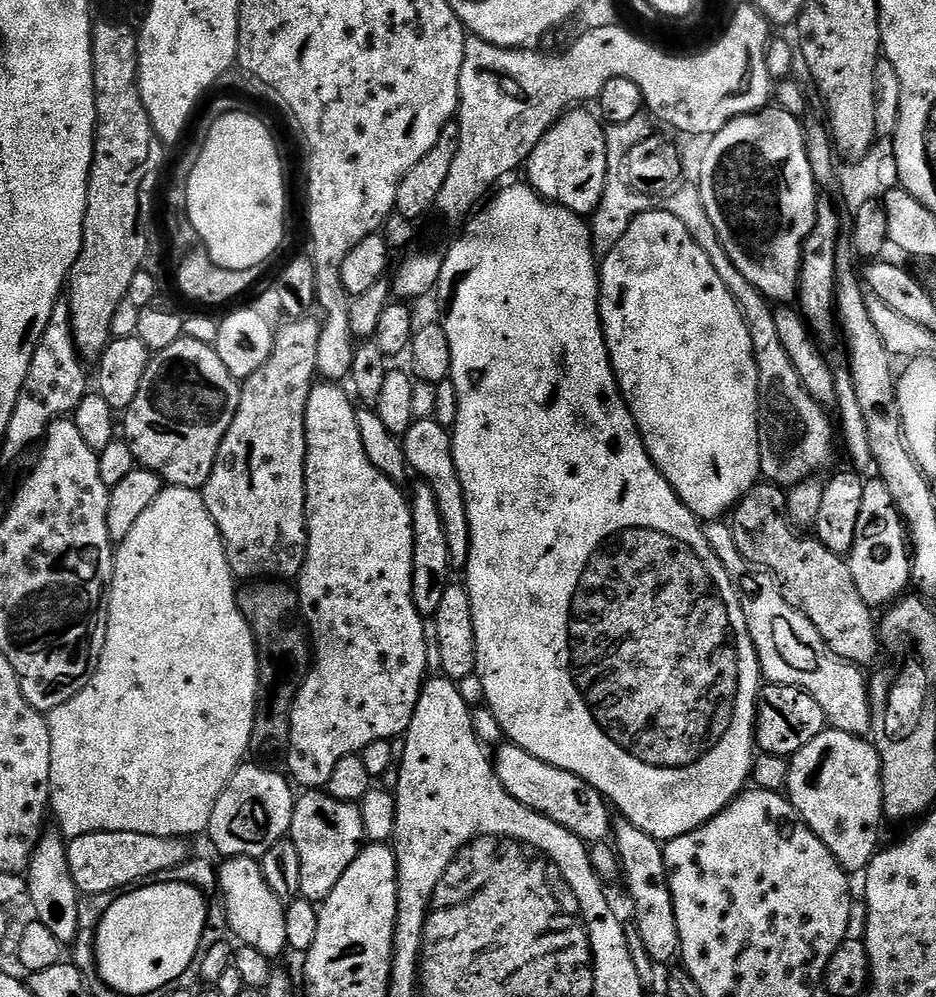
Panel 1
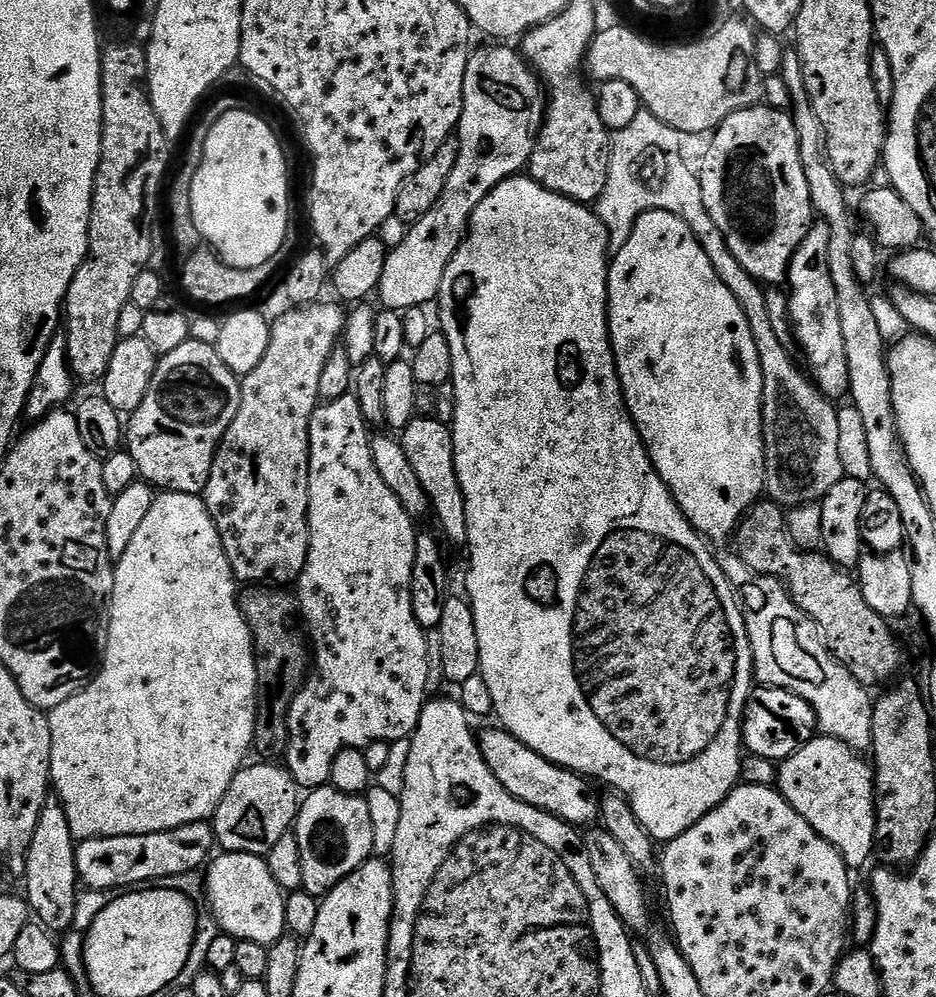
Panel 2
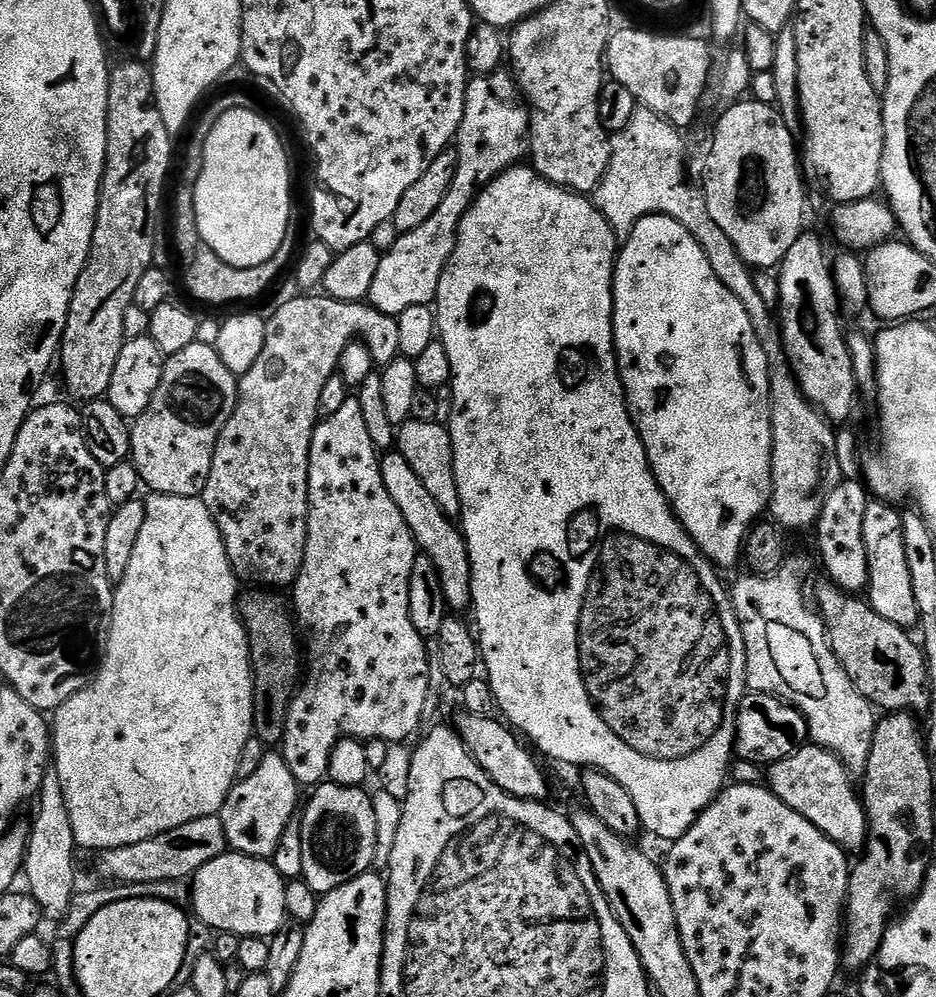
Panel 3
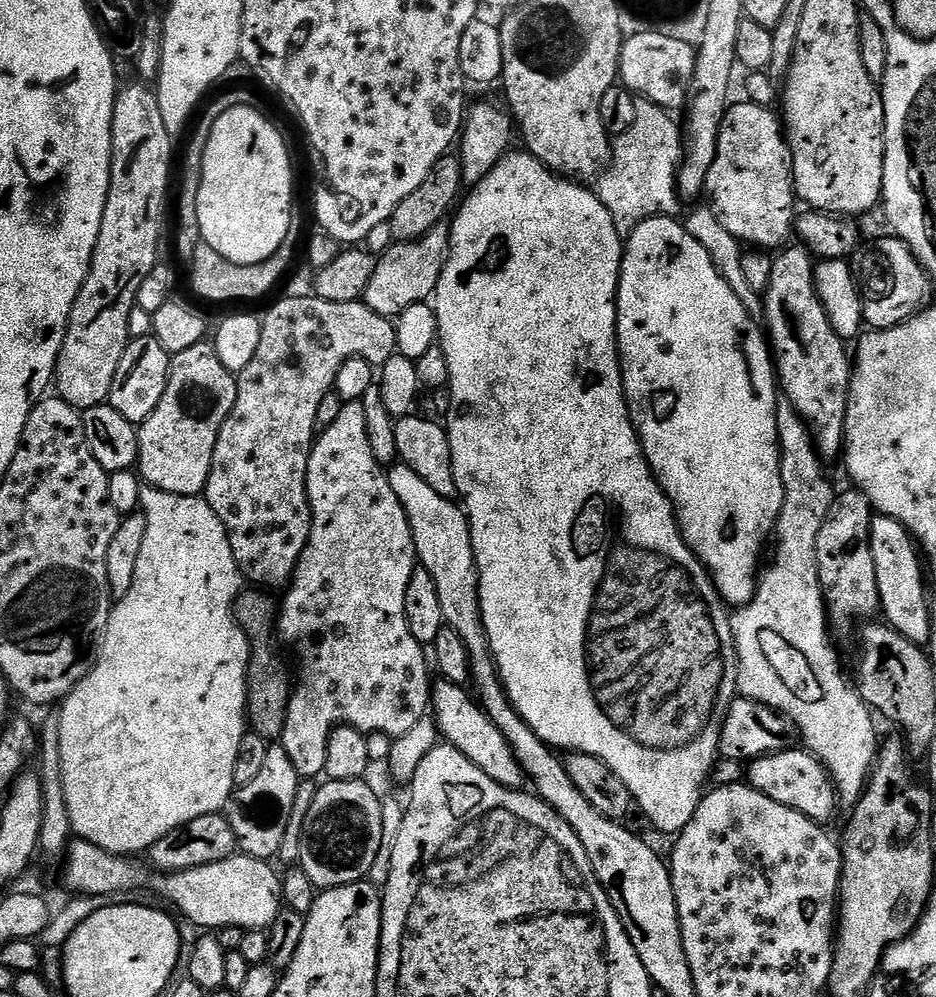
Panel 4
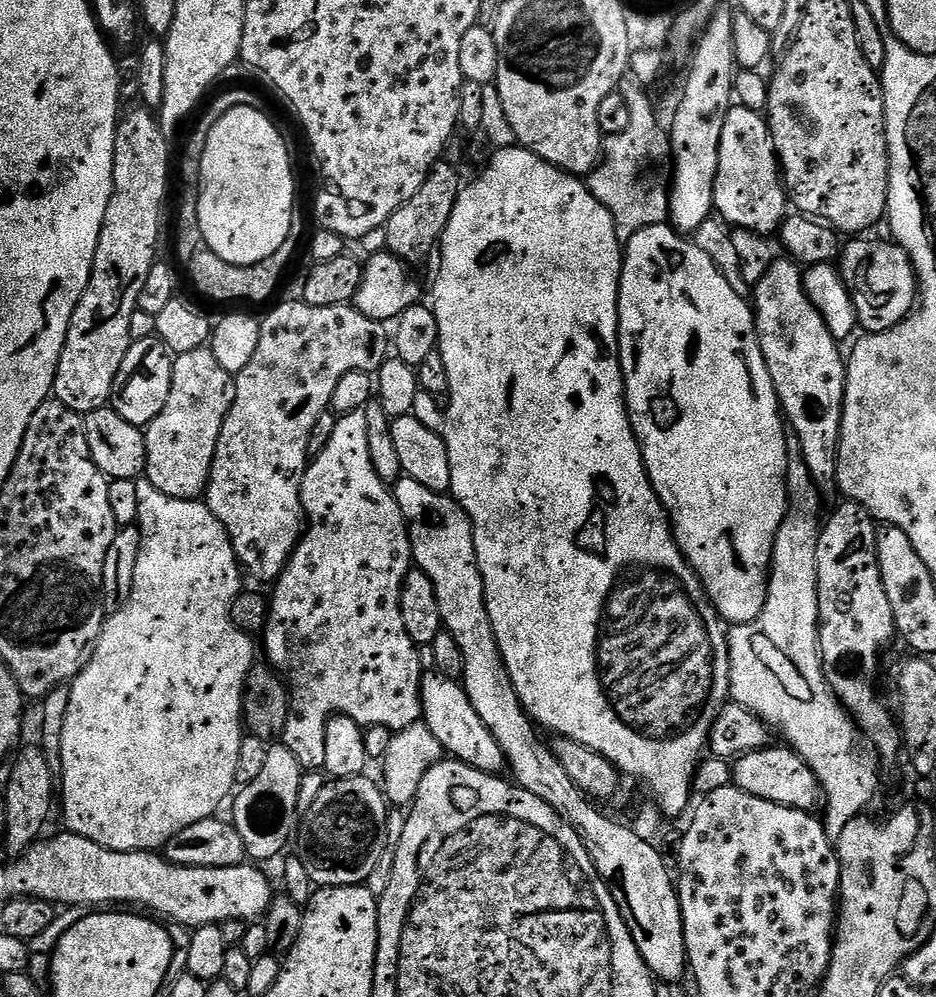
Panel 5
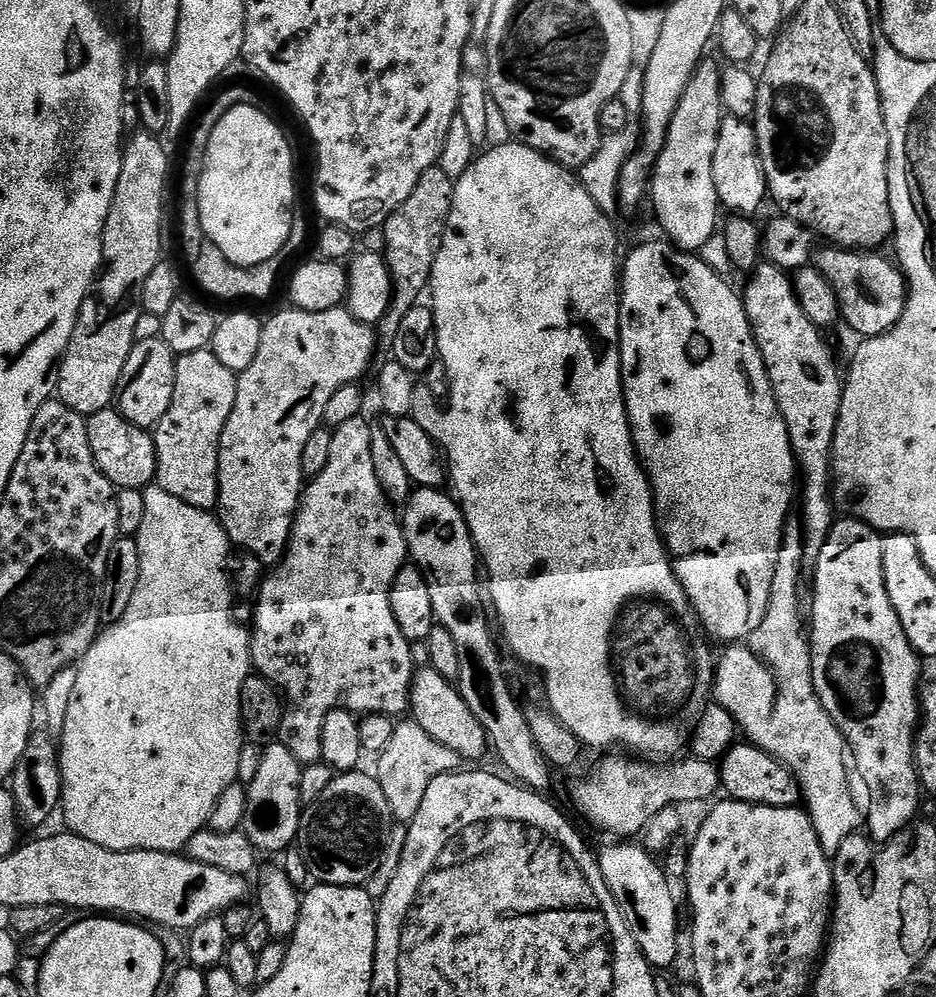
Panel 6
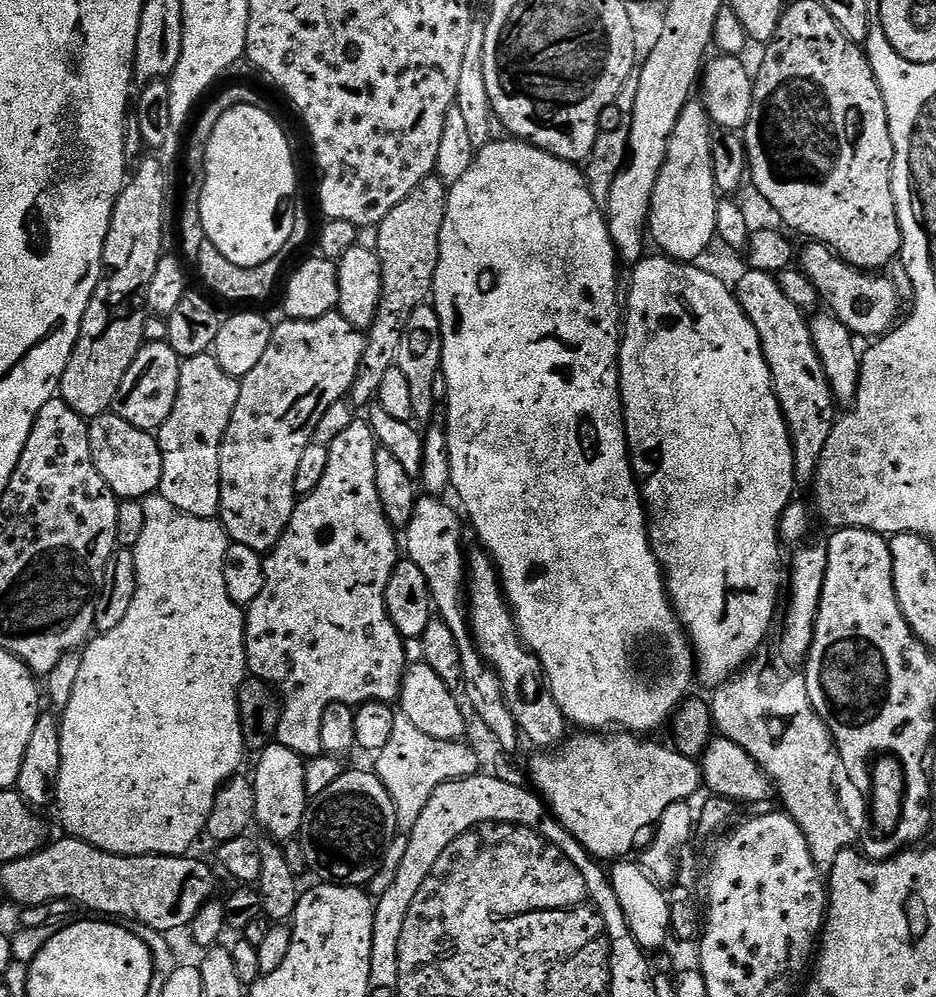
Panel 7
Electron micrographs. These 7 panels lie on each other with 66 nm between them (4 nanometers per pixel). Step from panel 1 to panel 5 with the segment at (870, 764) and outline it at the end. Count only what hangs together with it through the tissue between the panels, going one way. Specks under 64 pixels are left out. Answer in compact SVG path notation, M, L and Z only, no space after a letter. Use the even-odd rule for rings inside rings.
M769 746L747 752L732 764L732 784L746 794L754 794L754 798L766 798L766 802L774 802L778 806L786 806L794 810L812 812L821 803L822 793L816 775L806 766L806 762L787 746Z

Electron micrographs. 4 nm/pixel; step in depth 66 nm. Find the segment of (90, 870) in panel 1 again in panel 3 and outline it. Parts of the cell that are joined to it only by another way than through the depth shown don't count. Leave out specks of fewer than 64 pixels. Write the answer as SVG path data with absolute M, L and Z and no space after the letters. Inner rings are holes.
M219 815L194 819L177 829L155 835L132 846L112 847L100 850L95 856L96 870L106 880L118 884L149 884L189 879L198 869L220 857L228 850L225 828Z

